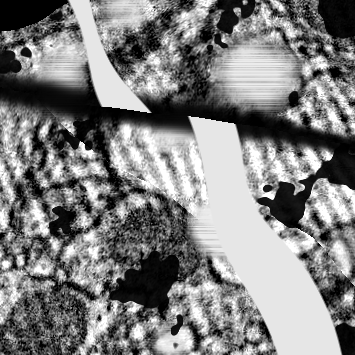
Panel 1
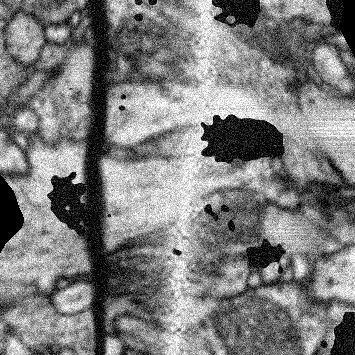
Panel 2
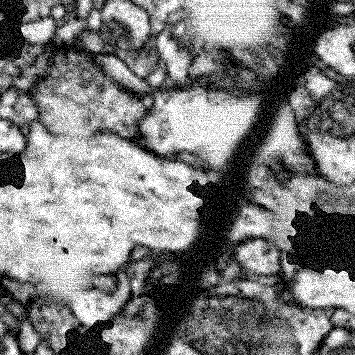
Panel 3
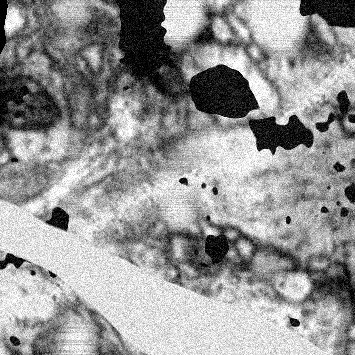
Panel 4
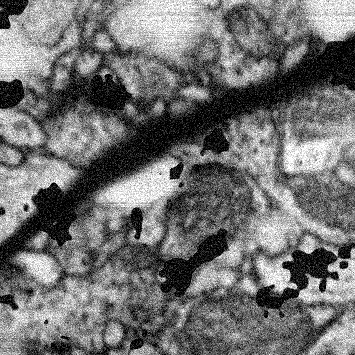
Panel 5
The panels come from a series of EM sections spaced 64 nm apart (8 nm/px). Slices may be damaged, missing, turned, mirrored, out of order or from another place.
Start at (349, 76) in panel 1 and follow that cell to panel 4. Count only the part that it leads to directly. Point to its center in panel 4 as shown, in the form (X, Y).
(345, 34)

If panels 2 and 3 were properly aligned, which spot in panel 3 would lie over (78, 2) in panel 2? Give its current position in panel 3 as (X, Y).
(57, 2)

